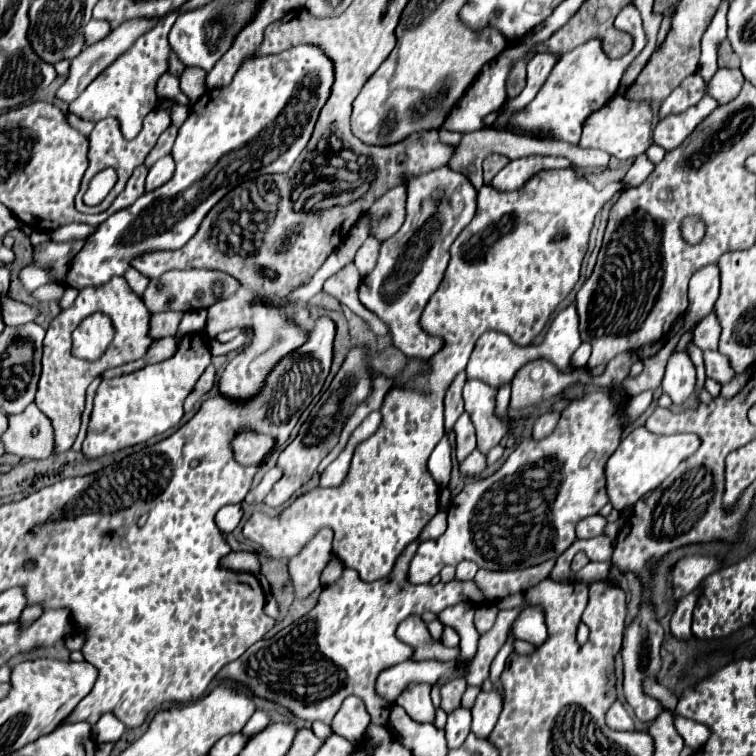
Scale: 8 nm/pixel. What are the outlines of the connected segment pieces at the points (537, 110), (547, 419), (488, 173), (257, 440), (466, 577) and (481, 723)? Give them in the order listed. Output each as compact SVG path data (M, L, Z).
M628 5L626 9L620 11L615 19L615 27L634 35L632 51L620 59L608 59L602 53L602 41L590 39L584 45L572 49L570 53L564 53L556 61L554 69L550 71L546 83L542 85L534 101L528 107L524 107L516 117L510 119L510 123L516 127L516 133L520 133L522 129L526 131L544 129L544 131L552 131L556 141L568 141L574 145L580 141L582 123L588 119L588 115L592 115L592 111L598 111L600 107L604 107L604 103L608 103L608 99L616 95L624 71L646 47L646 33L642 27L642 19L634 5Z
M546 411L546 413L538 415L538 417L534 419L534 429L532 429L534 439L540 439L540 437L550 435L550 433L554 431L558 419L560 419L560 413L556 413L556 411Z
M490 155L484 159L484 183L488 183L488 179L492 179L504 165L508 163L506 157L502 155Z
M238 431L232 439L232 451L240 465L260 465L272 447L274 439L256 431Z
M462 561L456 567L456 579L458 581L470 581L478 571L478 565L474 561Z
M492 689L490 693L480 693L472 707L472 733L480 739L488 739L500 711L502 711L502 697L498 695L496 689Z

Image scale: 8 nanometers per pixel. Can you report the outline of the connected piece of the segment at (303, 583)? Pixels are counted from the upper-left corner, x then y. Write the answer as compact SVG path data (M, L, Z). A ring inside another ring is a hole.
M320 529L316 537L290 559L288 571L294 583L296 599L304 599L320 587L320 573L328 563L328 557L332 555L333 537L331 529Z

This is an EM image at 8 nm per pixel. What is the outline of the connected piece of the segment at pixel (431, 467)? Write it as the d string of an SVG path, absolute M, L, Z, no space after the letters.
M448 437L440 441L431 453L428 462L428 470L438 485L448 485L450 481L452 463L451 463L451 446L448 443Z

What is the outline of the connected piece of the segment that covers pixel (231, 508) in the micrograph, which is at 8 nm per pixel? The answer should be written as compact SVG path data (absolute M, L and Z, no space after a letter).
M226 505L216 513L216 525L222 533L232 533L236 525L242 519L242 507L240 505Z

